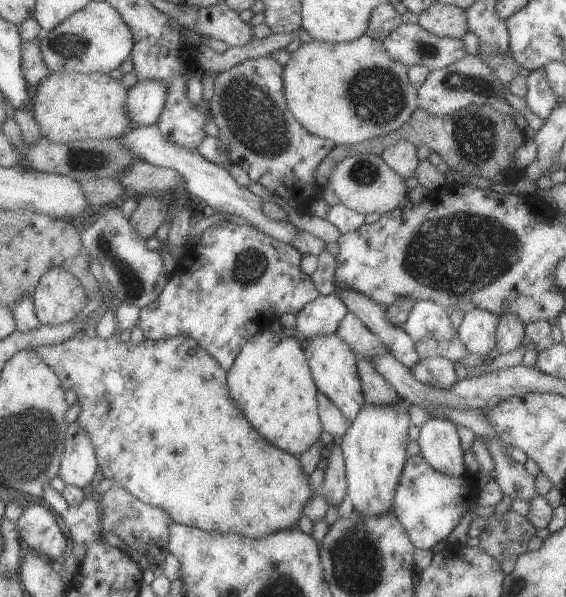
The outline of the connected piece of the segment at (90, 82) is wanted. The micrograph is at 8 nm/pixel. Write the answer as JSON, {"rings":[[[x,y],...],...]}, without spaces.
{"rings":[[[52,72],[32,89],[30,106],[41,134],[51,142],[117,139],[131,128],[125,104],[127,90],[109,74]]]}

